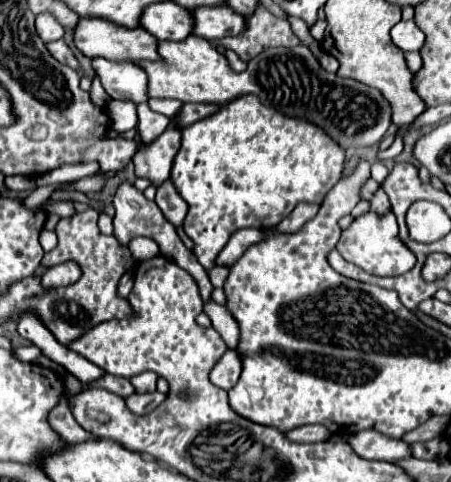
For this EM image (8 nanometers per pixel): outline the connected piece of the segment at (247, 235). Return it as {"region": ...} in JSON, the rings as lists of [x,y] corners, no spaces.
{"region":[[[243,229],[243,231],[237,231],[235,235],[231,235],[227,247],[217,255],[217,265],[223,265],[223,267],[231,267],[247,247],[259,243],[261,239],[265,239],[265,231],[261,229]]]}

